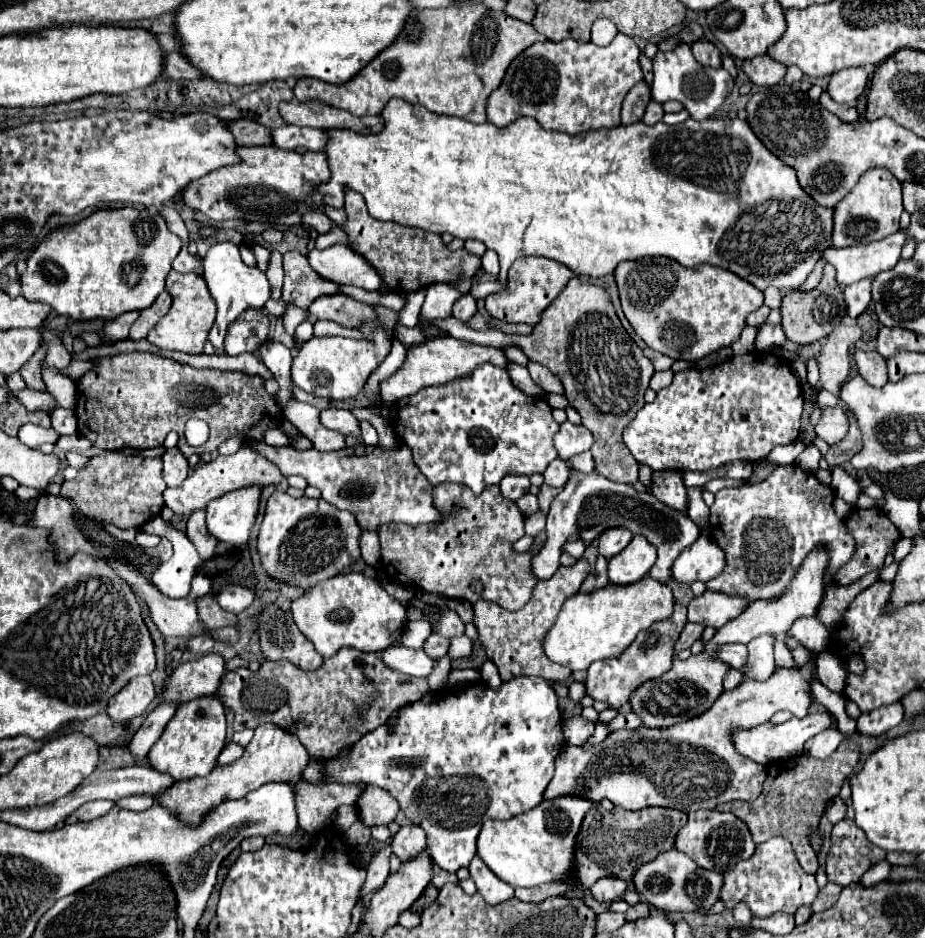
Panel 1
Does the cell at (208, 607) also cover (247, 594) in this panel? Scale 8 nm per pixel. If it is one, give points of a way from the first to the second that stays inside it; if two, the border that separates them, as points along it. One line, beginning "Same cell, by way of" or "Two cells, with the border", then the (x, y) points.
Two cells, with the border (216, 598), (216, 600), (218, 600), (219, 602), (219, 605), (224, 610), (236, 613), (238, 615)

